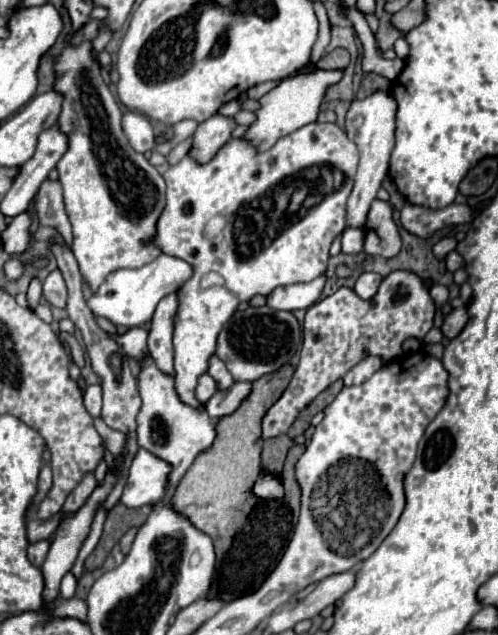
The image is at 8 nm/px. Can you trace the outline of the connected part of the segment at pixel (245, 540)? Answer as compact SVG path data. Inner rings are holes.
M287 363L279 371L253 381L251 393L239 409L217 421L213 445L197 455L195 463L189 467L189 473L185 473L181 481L179 491L175 493L177 511L187 515L189 521L207 533L215 543L217 571L209 597L233 601L241 595L253 593L281 559L293 533L291 519L295 517L297 523L297 501L287 505L287 511L281 511L285 503L269 503L249 493L261 467L261 449L247 449L261 443L261 417L265 415L265 409L269 409L269 405L273 405L273 401L277 401L277 397L285 391L291 375L293 365ZM237 535L241 537L241 543L233 545Z

